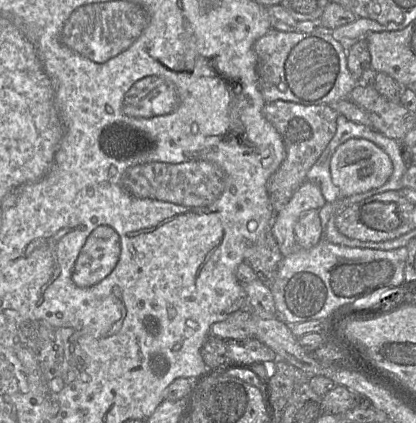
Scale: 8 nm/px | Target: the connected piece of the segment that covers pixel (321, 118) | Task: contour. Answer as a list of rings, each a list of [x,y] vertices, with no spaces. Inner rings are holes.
[[[277,100],[265,104],[263,115],[281,135],[286,150],[285,159],[267,182],[267,192],[275,216],[304,183],[308,171],[334,136],[338,113],[332,105],[303,105]]]

